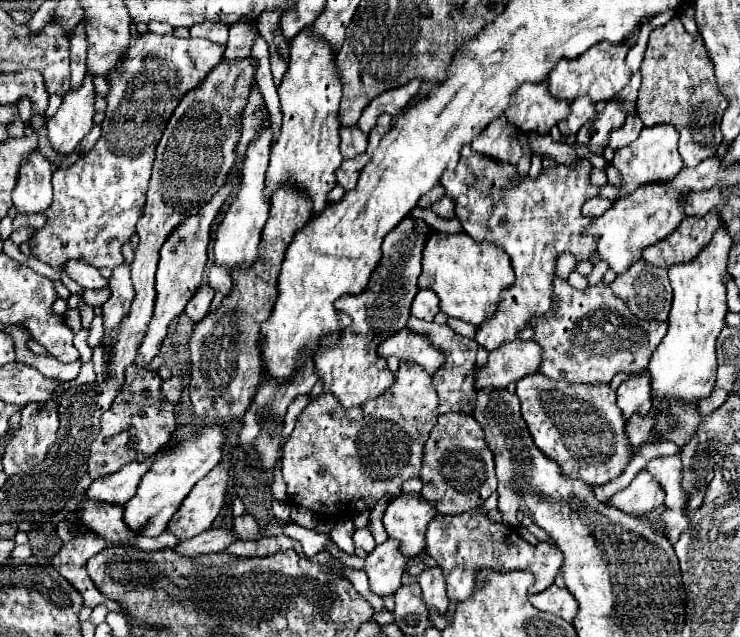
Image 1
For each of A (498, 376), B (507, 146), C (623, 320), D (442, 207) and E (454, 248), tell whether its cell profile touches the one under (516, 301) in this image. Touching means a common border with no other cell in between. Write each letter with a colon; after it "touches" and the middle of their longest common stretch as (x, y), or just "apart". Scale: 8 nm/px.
A: touches (502, 343)
B: touches (500, 162)
C: touches (550, 305)
D: touches (454, 203)
E: touches (511, 265)

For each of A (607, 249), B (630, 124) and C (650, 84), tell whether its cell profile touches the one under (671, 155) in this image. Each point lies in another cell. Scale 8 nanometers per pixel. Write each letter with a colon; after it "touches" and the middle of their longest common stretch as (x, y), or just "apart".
A: touches (643, 185)
B: touches (632, 141)
C: touches (678, 139)

